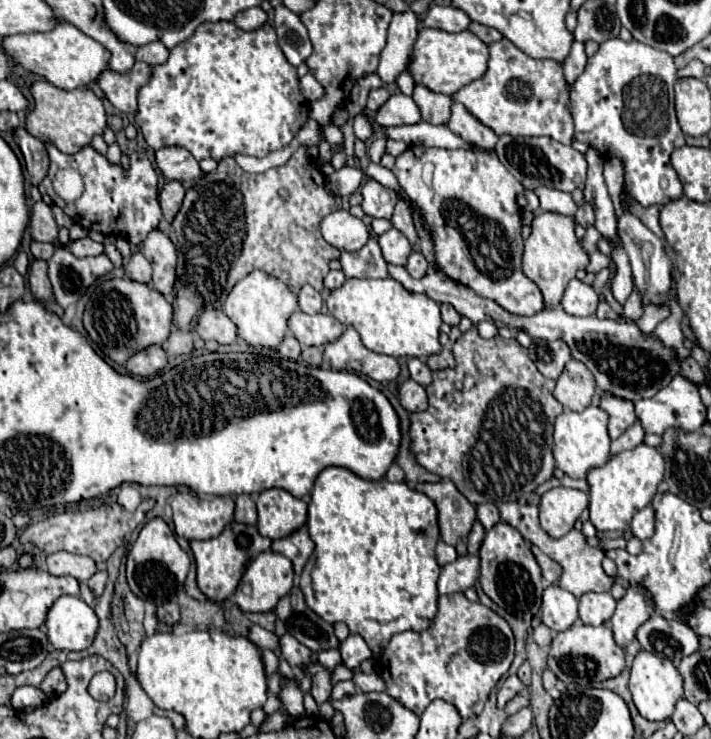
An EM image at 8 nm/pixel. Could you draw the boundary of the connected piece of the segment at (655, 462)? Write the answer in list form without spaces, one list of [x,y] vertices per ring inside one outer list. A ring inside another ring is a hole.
[[[645,443],[631,451],[619,453],[599,469],[591,469],[591,473],[587,475],[587,483],[591,487],[589,511],[591,523],[595,525],[597,533],[625,531],[631,525],[633,515],[651,503],[661,479],[663,479],[663,455],[655,447],[649,447]]]

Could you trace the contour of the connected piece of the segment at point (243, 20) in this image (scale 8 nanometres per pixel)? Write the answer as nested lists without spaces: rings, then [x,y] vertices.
[[[251,7],[251,9],[245,9],[241,13],[235,15],[233,23],[243,29],[243,31],[251,31],[251,29],[259,29],[259,25],[263,25],[267,21],[267,13],[261,9],[261,7]]]

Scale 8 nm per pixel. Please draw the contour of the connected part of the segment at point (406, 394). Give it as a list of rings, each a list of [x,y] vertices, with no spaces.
[[[407,379],[399,385],[399,401],[407,411],[425,411],[427,409],[427,395],[425,387]]]

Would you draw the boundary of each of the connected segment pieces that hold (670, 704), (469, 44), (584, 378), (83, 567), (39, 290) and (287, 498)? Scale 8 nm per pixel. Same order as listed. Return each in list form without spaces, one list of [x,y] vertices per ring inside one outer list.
[[[639,651],[635,655],[633,667],[631,667],[631,679],[629,679],[629,691],[633,695],[633,703],[641,717],[649,721],[663,721],[669,719],[675,703],[683,697],[683,677],[675,669],[675,665],[667,659],[659,659],[653,653]]]
[[[421,27],[413,49],[413,57],[415,59],[411,61],[411,71],[413,71],[415,83],[427,85],[435,93],[453,97],[461,87],[485,75],[487,61],[489,61],[489,47],[471,31],[443,33],[441,29]]]
[[[567,361],[563,373],[557,379],[553,389],[553,397],[571,411],[583,411],[591,405],[595,393],[595,381],[589,369],[581,361]]]
[[[57,551],[47,555],[47,567],[51,575],[71,575],[77,581],[87,581],[95,571],[95,561],[91,557],[67,553],[67,551]]]
[[[39,259],[31,261],[27,275],[29,275],[29,291],[31,291],[35,301],[47,301],[47,299],[53,297],[45,261],[39,261]]]
[[[267,489],[257,497],[257,529],[263,537],[281,539],[307,521],[307,505],[285,489]]]

